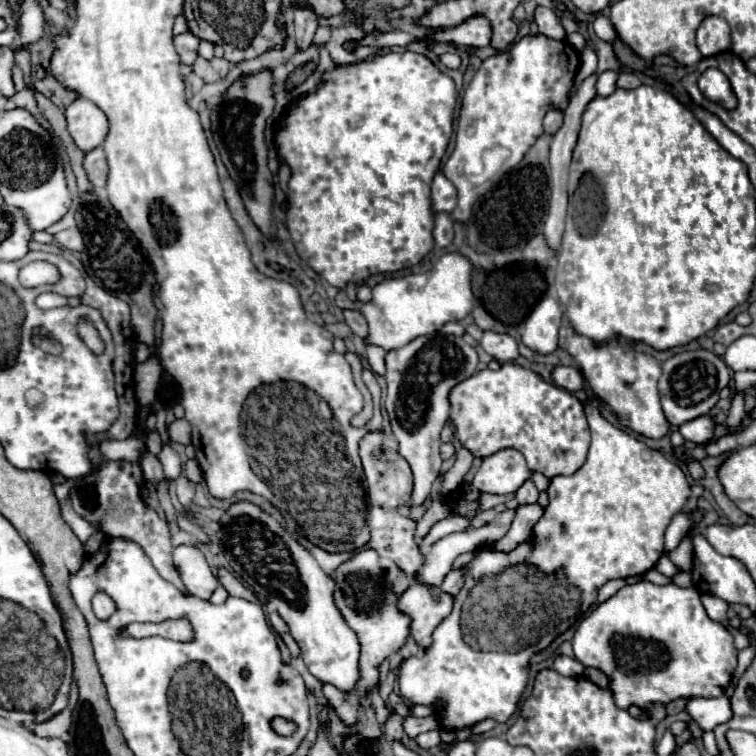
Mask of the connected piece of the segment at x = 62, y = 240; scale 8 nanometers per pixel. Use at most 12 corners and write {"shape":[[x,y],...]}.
{"shape":[[78,228],[62,230],[54,240],[66,248],[80,252],[84,242]]}

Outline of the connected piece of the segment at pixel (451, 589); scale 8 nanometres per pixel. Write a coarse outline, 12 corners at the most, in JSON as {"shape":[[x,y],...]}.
{"shape":[[450,570],[440,590],[456,596],[462,584],[462,570]]}

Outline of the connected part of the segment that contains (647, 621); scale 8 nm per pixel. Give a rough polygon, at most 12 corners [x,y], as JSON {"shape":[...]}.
{"shape":[[640,580],[578,626],[618,708],[720,698],[738,648],[700,594]]}

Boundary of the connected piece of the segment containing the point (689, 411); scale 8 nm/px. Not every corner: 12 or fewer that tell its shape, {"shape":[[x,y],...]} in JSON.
{"shape":[[704,348],[662,364],[660,402],[680,426],[708,414],[730,382],[726,362]]}

